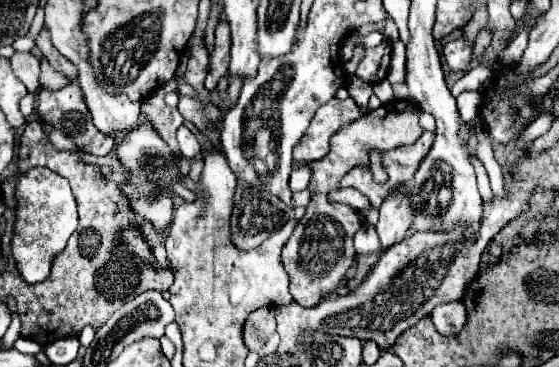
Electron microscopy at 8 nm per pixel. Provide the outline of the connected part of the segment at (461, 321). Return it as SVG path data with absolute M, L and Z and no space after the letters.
M444 303L440 307L436 307L436 311L432 311L432 323L436 327L436 331L444 337L456 337L460 335L460 331L464 329L464 325L468 323L468 313L464 303Z

